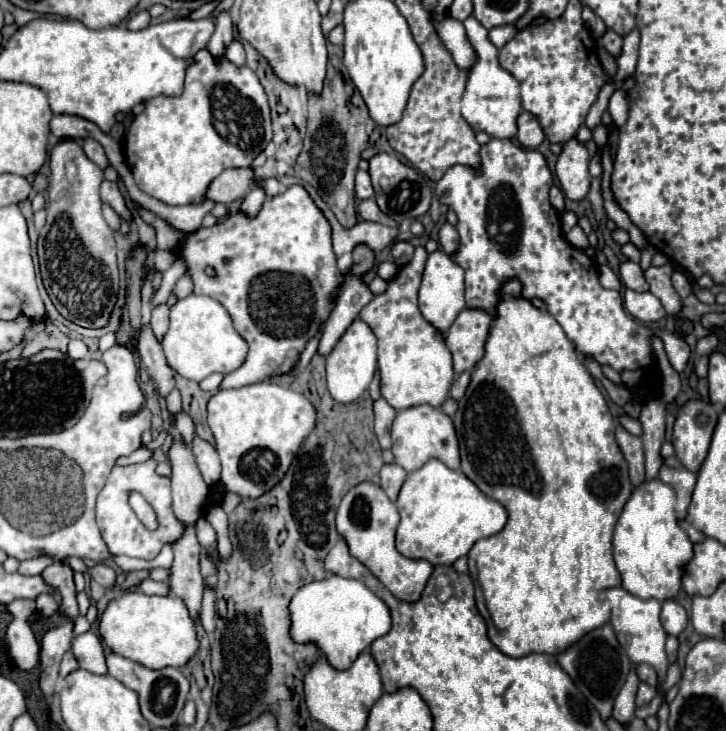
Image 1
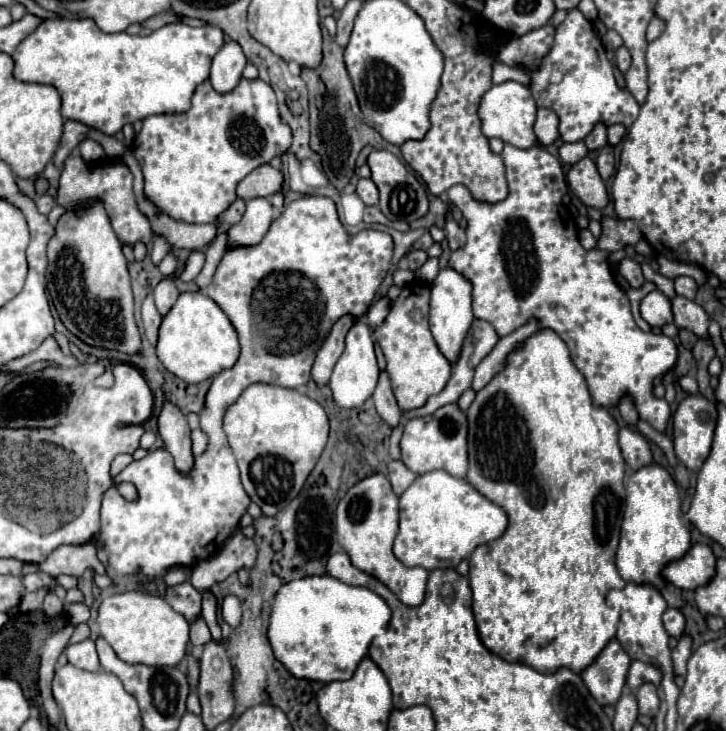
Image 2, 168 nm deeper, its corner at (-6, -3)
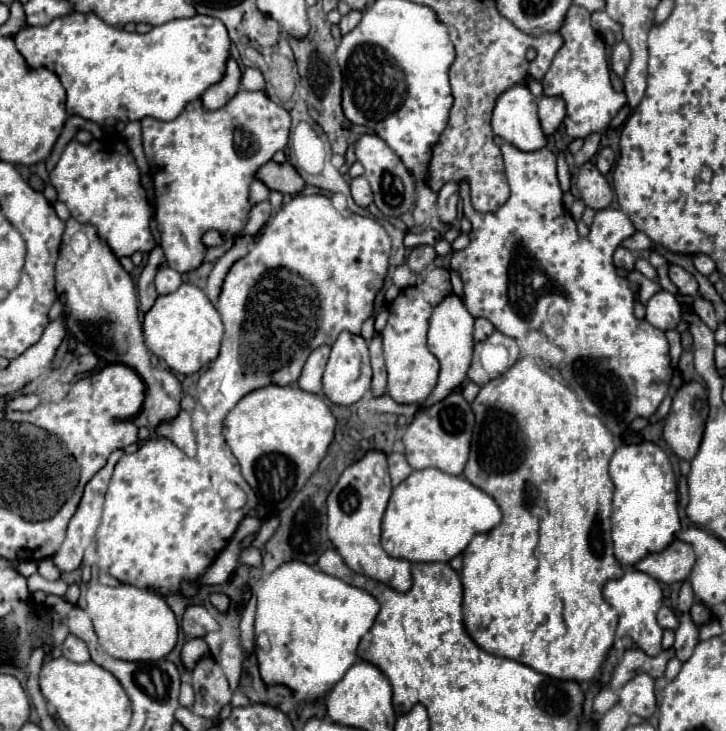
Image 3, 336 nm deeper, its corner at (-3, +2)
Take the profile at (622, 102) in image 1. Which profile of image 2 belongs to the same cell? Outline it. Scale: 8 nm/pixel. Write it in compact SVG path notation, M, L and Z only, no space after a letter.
M578 8L570 10L566 20L556 28L554 44L540 60L538 68L528 70L522 64L518 64L518 68L530 74L528 88L536 100L536 106L550 108L558 114L562 142L584 140L596 122L604 122L606 126L624 124L630 128L640 110L632 94L628 94L626 88L618 88L602 40L594 32L592 22Z

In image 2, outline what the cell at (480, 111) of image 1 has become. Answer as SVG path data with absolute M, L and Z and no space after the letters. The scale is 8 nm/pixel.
M502 82L494 84L490 90L482 94L478 116L482 122L482 132L486 138L500 138L516 148L530 148L536 144L534 136L534 120L536 120L536 104L528 90L528 86L520 82Z

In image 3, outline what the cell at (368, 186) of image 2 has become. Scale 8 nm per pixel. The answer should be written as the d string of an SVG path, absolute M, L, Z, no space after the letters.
M355 177L351 181L351 195L359 207L369 207L373 203L373 191L365 177Z

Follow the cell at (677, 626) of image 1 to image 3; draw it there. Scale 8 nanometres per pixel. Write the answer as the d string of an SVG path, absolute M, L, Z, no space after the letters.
M661 607L661 609L659 609L657 621L659 621L659 625L661 625L663 629L673 629L673 631L675 631L677 625L679 625L679 619L677 619L675 611L669 609L669 607Z

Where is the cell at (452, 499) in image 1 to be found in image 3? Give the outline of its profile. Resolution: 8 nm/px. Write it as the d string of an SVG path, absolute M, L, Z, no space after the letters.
M439 469L413 471L393 489L383 515L381 545L391 557L407 561L451 561L463 553L473 535L491 531L501 523L501 509L485 491L477 489L465 477L449 475Z

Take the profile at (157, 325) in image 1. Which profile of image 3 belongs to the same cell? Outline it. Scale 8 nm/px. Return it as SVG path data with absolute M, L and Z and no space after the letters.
M163 265L157 275L155 275L155 287L157 287L157 293L159 295L169 295L173 291L177 291L177 287L183 283L183 277L181 273L177 273L175 269Z

